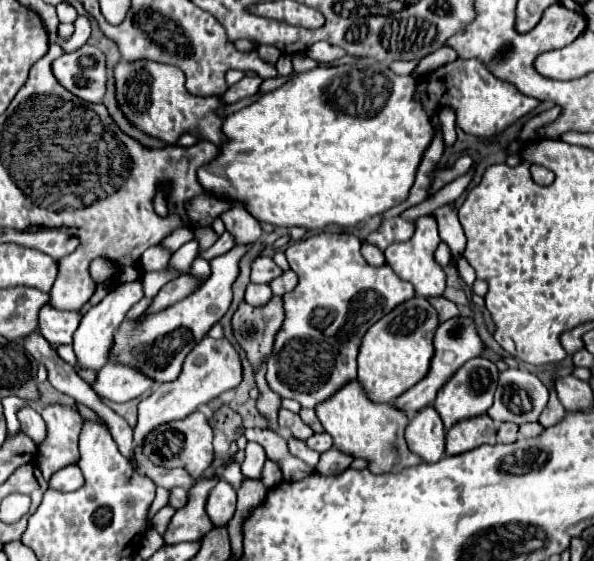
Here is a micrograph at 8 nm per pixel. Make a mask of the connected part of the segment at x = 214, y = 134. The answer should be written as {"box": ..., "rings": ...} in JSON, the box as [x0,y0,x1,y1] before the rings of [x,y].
{"box":[114,59,226,145],"rings":[[[138,59],[136,63],[120,61],[114,67],[114,79],[116,79],[116,101],[120,105],[120,111],[134,127],[144,131],[146,135],[156,137],[168,145],[174,145],[178,137],[186,131],[202,133],[204,139],[212,141],[214,145],[226,141],[224,135],[220,135],[220,125],[224,119],[216,114],[216,111],[224,106],[220,101],[222,96],[190,95],[184,87],[184,73],[178,67],[148,59]]]}

